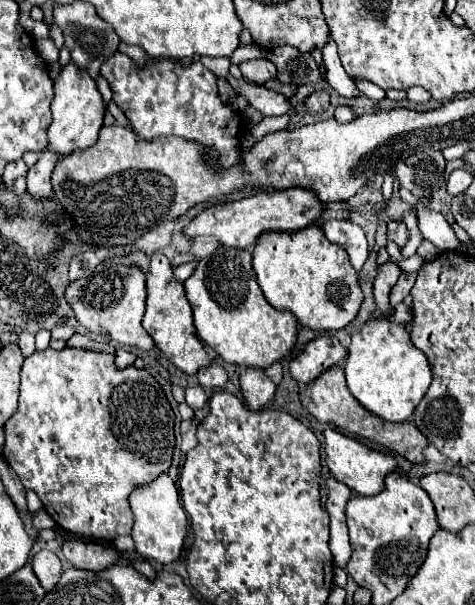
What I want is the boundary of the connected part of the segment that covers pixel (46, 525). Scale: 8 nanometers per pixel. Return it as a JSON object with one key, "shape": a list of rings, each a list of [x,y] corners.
{"shape":[[[41,508],[38,512],[41,513],[35,513],[32,516],[33,526],[37,531],[56,527],[56,523],[52,520],[52,518],[50,518],[50,515],[48,513],[42,513],[46,512],[44,508]]]}

